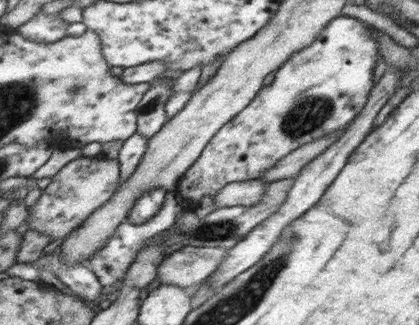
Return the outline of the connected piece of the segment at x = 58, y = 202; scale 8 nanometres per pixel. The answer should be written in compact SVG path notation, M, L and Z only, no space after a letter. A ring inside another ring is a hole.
M81 155L69 161L50 177L39 198L28 207L31 212L31 216L25 219L29 221L28 230L47 234L52 241L69 234L112 197L120 184L119 179L120 165L117 159L95 159Z

